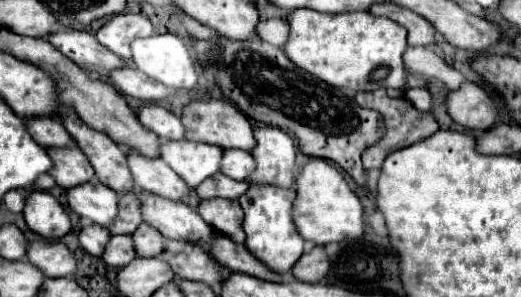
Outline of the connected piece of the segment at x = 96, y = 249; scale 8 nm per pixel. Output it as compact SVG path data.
M87 223L81 231L79 231L79 243L81 243L81 247L87 251L87 253L91 253L91 255L95 255L95 257L99 257L101 255L101 251L105 249L105 243L109 241L109 231L107 231L107 227L101 227L101 225L95 225L95 223Z

